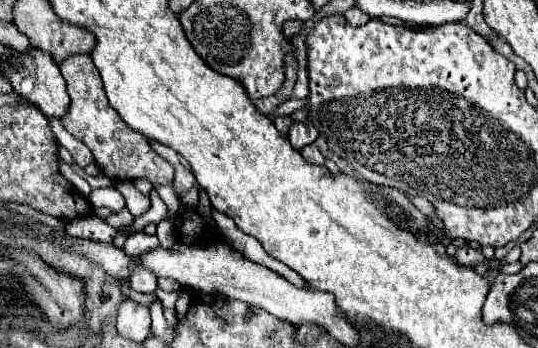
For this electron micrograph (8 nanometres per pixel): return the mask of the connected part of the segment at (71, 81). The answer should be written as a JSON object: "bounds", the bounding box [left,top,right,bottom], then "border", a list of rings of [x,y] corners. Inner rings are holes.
{"bounds":[61,55,173,187],"border":[[[71,55],[61,65],[61,75],[67,81],[67,93],[71,97],[69,109],[65,117],[61,117],[61,125],[79,141],[83,141],[101,169],[105,177],[109,177],[115,183],[123,181],[135,181],[135,179],[149,179],[153,187],[171,185],[173,181],[173,167],[161,159],[147,143],[147,137],[141,133],[129,129],[125,121],[121,121],[119,113],[109,105],[101,77],[97,73],[97,67],[93,65],[89,55]]]}

